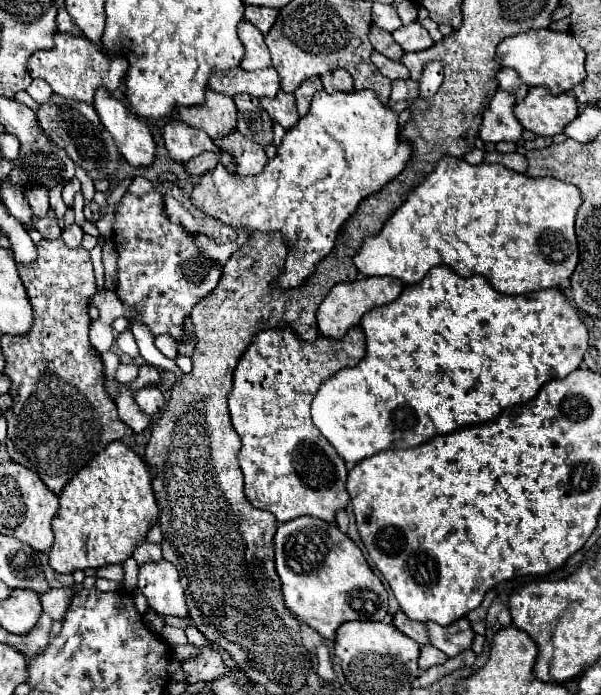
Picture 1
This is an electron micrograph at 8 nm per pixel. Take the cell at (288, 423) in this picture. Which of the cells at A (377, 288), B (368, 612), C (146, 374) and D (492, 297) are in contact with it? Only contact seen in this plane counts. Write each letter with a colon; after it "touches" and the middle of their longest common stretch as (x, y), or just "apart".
A: touches (330, 336)
B: touches (309, 515)
C: apart
D: touches (319, 388)

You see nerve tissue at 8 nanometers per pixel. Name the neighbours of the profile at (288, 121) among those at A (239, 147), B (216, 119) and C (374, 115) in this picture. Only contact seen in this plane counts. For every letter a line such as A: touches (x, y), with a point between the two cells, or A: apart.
A: apart
B: apart
C: touches (294, 126)

